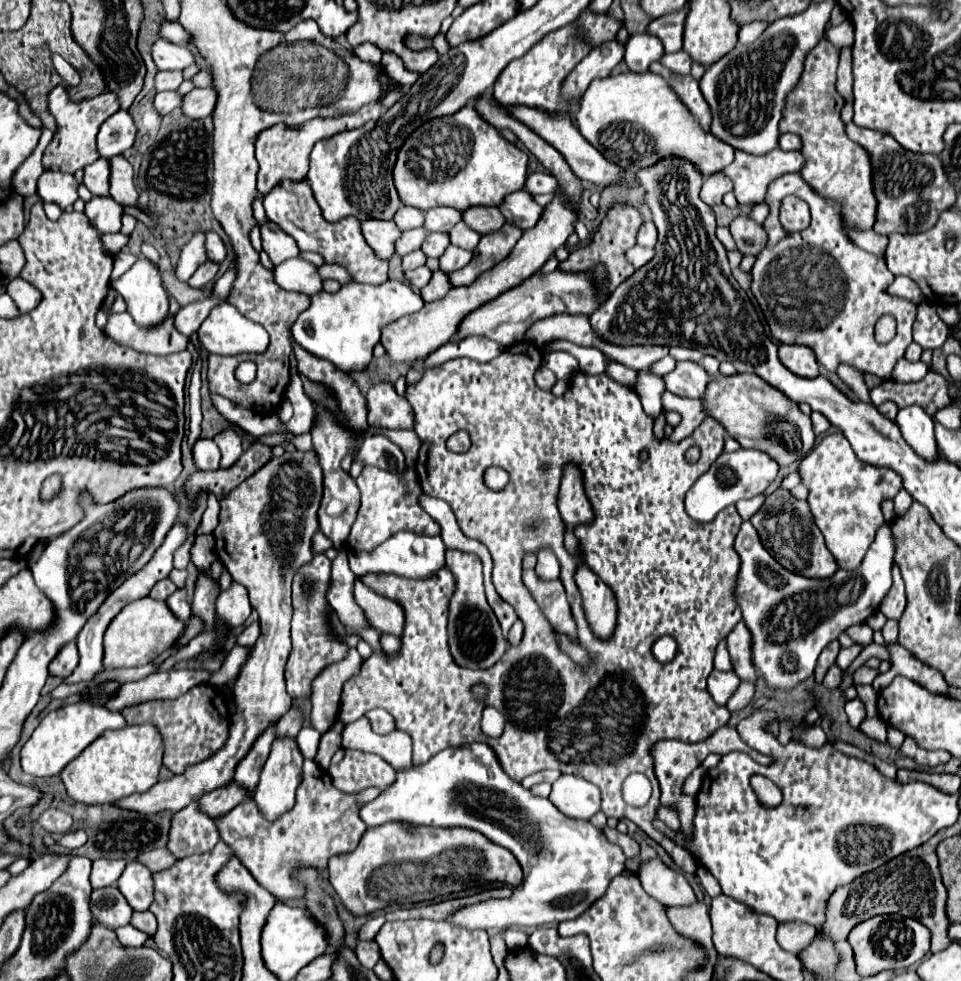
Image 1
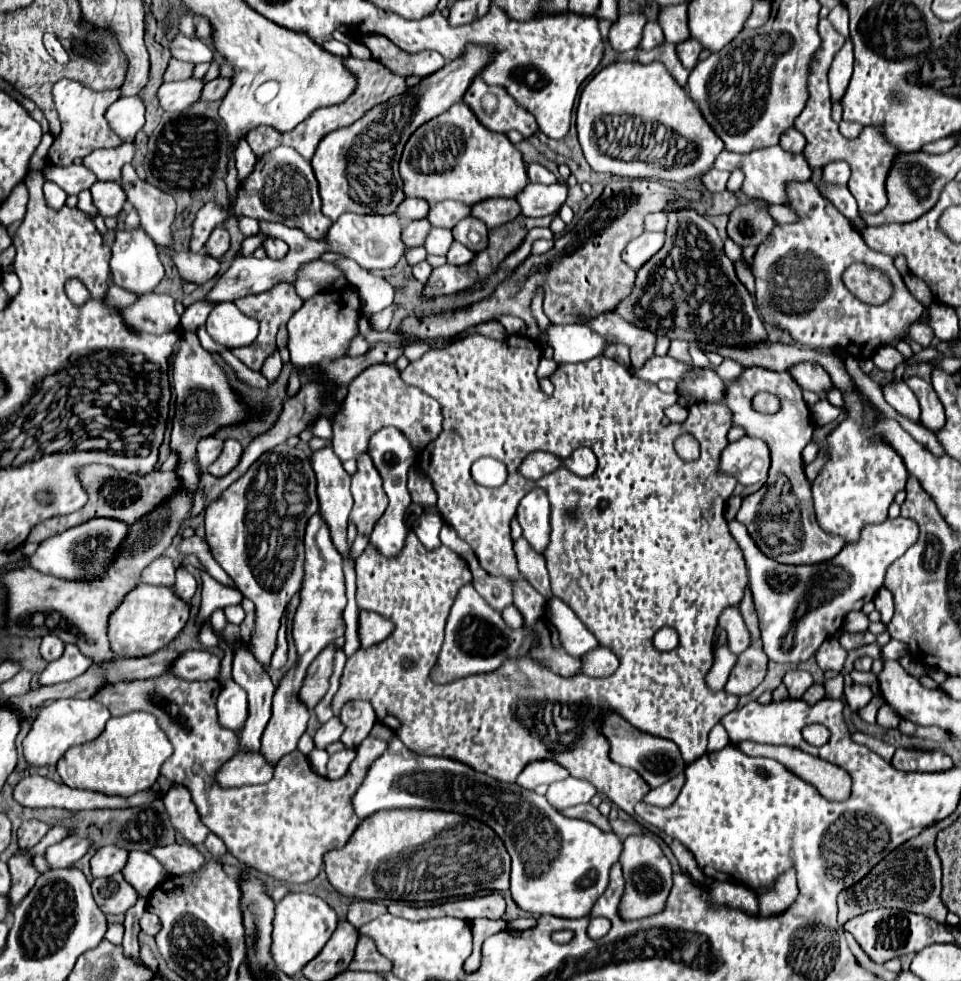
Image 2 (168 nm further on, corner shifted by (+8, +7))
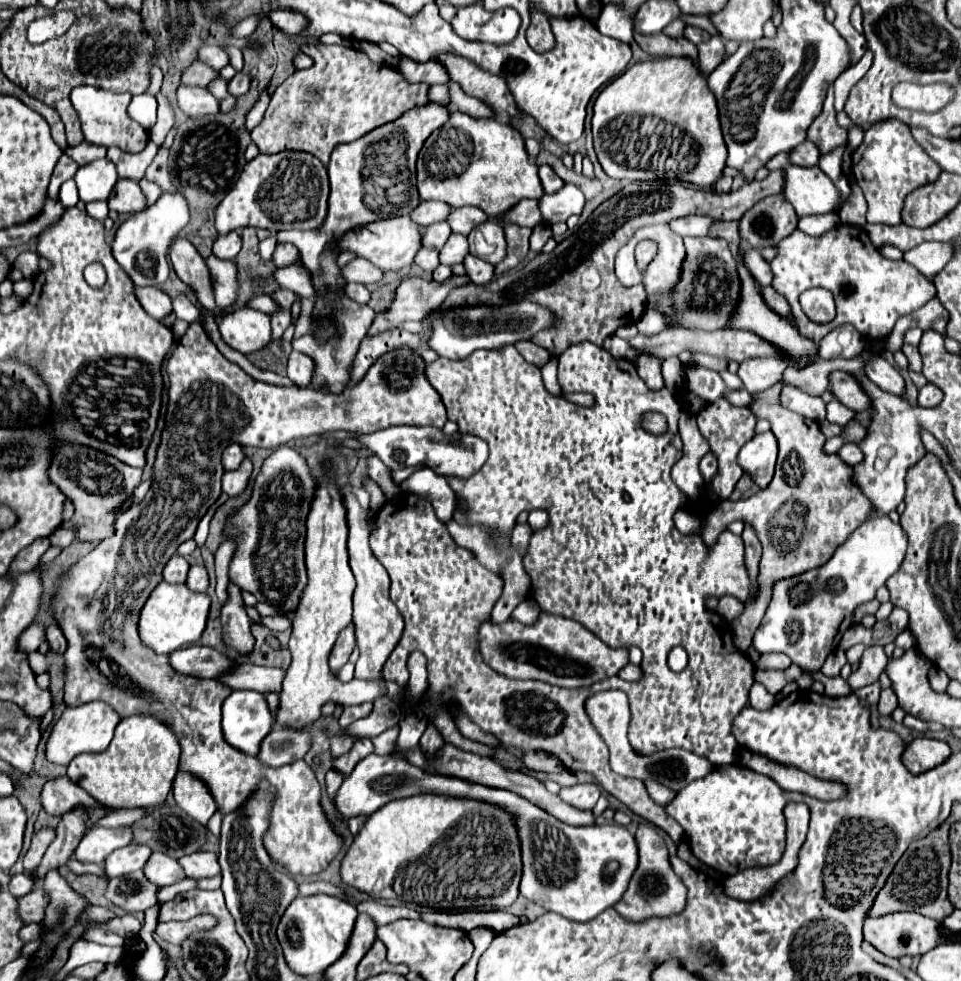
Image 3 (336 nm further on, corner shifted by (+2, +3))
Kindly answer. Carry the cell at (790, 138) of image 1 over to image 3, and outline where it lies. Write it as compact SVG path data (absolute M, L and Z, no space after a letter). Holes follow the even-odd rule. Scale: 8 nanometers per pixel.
M803 141L791 151L791 163L799 167L815 167L819 163L819 149L811 141Z

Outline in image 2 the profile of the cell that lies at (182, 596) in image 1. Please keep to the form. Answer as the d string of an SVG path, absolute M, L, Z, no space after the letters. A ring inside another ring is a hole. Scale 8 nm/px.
M177 569L177 581L173 585L175 595L183 601L189 601L193 597L195 589L197 589L197 579L191 573L187 573L185 569Z

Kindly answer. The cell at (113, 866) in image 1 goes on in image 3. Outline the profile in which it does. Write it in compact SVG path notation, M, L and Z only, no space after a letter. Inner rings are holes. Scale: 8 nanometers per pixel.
M131 843L123 849L117 849L113 851L107 861L105 861L105 871L107 875L113 879L113 877L119 877L119 875L125 875L125 873L133 873L133 871L139 871L145 867L147 859L151 855L151 849L147 845L139 845L139 843Z

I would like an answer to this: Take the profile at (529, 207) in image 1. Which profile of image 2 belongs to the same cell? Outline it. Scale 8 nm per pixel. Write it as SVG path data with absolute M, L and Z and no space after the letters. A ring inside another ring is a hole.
M529 183L523 191L515 195L515 201L521 207L521 215L525 217L545 217L561 209L567 199L567 187L561 183L539 185Z

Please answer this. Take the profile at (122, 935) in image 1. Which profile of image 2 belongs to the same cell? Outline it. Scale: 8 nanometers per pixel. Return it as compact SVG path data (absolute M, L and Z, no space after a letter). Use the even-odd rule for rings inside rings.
M109 923L109 927L107 927L107 933L105 933L105 937L115 945L121 945L121 939L123 939L123 931L125 931L125 927L123 927L123 923Z

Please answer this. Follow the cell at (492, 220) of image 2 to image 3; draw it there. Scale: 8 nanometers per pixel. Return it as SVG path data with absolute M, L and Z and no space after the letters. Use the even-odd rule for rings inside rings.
M533 199L519 201L519 205L509 209L503 217L505 217L505 221L513 221L515 225L531 227L531 229L543 221L541 211L539 211L539 201L533 201Z

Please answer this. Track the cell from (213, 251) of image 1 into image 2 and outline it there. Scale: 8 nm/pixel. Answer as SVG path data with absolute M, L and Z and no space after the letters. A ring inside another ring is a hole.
M215 227L211 237L205 243L205 253L209 253L211 257L223 257L229 249L229 233L223 227Z

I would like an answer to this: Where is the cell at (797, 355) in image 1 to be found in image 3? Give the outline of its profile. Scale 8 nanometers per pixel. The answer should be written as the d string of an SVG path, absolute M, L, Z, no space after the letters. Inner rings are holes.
M833 371L829 381L833 395L851 411L865 411L871 407L871 397L863 391L861 383L851 373Z

